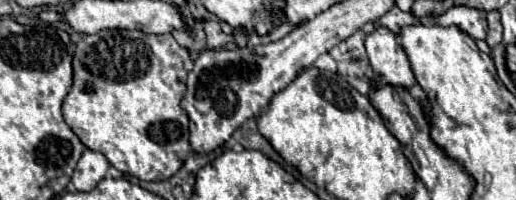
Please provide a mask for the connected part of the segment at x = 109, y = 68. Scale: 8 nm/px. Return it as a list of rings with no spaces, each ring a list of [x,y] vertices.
[[[102,30],[102,32],[92,34],[92,36],[82,36],[80,42],[76,44],[72,68],[74,68],[74,84],[62,102],[62,114],[64,114],[66,124],[82,140],[84,146],[88,146],[90,150],[102,152],[116,170],[130,174],[130,176],[136,176],[138,180],[166,180],[168,176],[174,176],[182,168],[182,164],[186,162],[186,158],[190,154],[190,142],[188,142],[188,116],[180,108],[180,100],[184,96],[184,80],[186,80],[188,72],[192,70],[192,58],[190,58],[188,50],[182,48],[174,40],[172,34],[158,36],[158,34],[144,34],[142,30]]]

